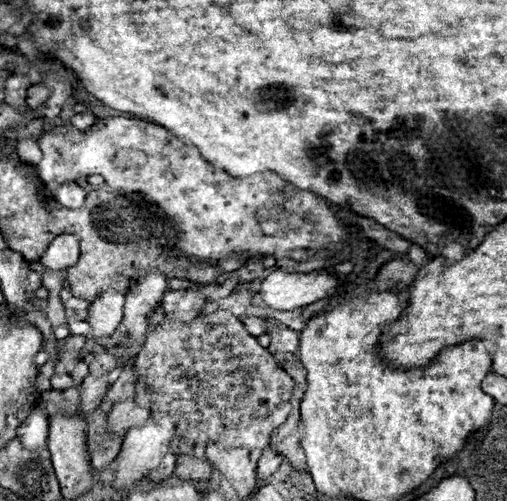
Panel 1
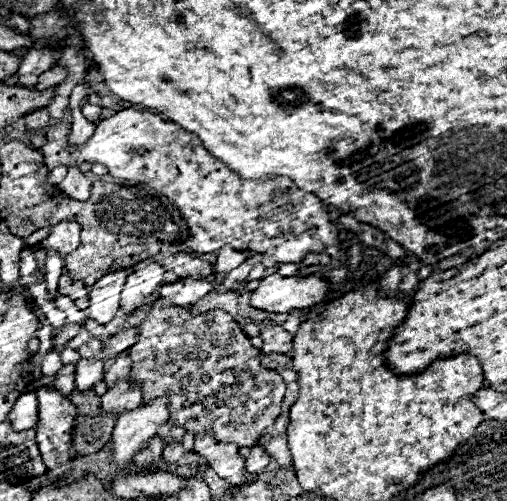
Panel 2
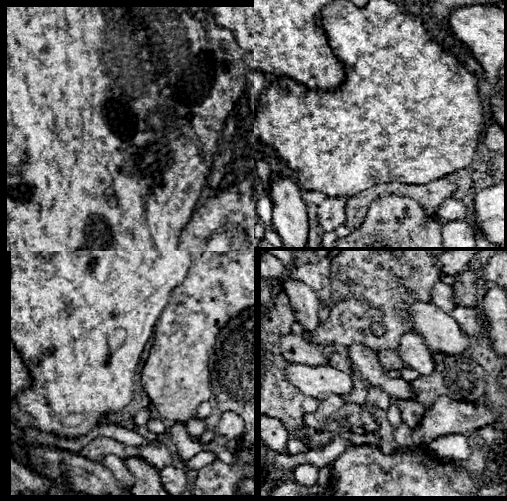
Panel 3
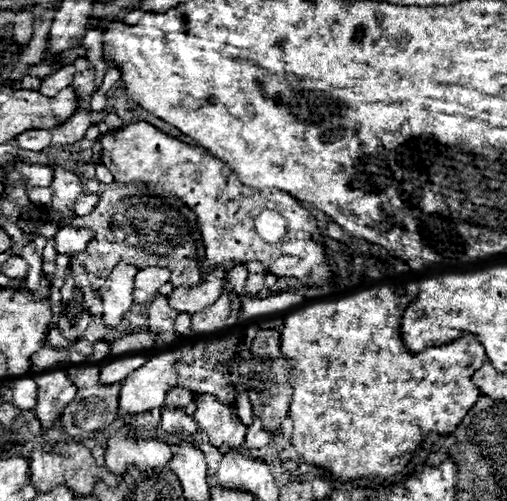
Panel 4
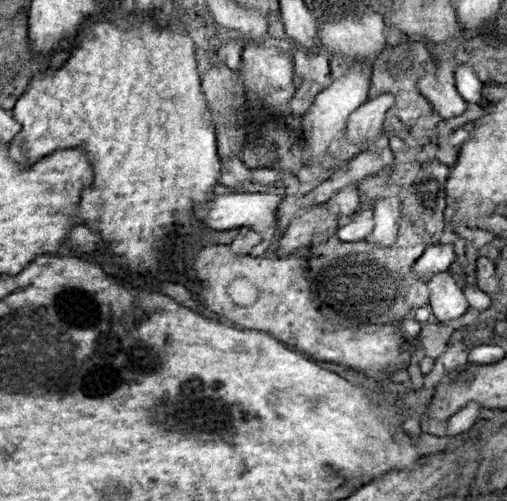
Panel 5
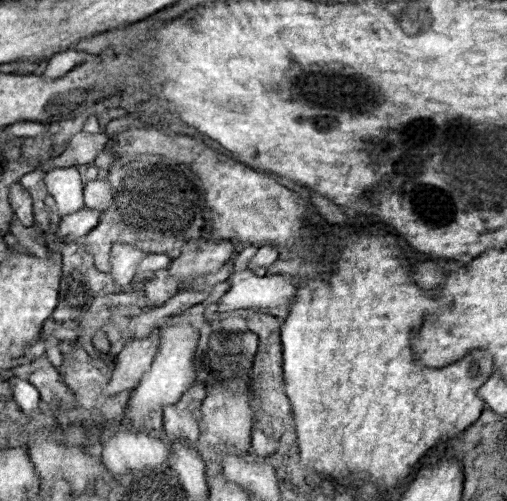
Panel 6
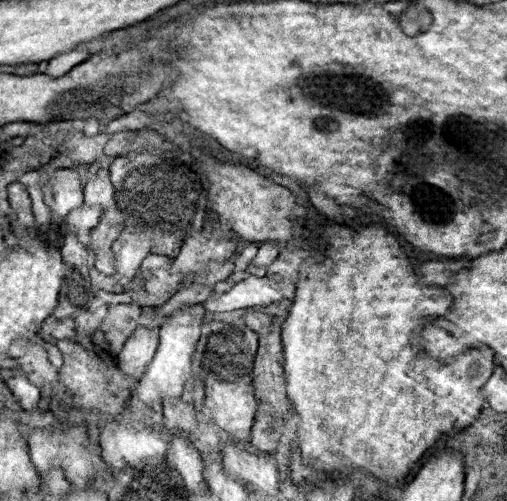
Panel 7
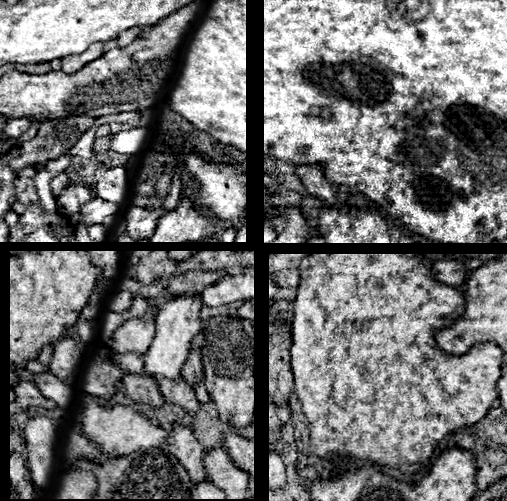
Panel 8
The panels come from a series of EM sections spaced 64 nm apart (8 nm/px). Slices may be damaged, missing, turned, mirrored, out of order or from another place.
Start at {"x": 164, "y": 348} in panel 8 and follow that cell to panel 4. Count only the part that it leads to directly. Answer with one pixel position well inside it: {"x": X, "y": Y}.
{"x": 147, "y": 388}

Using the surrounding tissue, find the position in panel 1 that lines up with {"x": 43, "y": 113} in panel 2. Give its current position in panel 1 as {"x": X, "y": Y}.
{"x": 35, "y": 127}

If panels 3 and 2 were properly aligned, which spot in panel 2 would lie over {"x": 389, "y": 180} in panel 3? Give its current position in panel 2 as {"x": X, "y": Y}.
{"x": 298, "y": 398}

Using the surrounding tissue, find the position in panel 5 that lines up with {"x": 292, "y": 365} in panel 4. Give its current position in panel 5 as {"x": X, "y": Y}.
{"x": 201, "y": 122}

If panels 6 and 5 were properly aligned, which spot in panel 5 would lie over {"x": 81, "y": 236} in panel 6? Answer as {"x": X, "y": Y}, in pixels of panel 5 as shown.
{"x": 427, "y": 251}

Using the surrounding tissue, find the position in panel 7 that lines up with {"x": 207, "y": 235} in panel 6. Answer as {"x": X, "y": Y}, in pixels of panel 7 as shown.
{"x": 207, "y": 235}

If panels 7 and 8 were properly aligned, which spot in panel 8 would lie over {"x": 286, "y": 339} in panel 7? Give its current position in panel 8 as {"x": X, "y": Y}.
{"x": 289, "y": 338}

